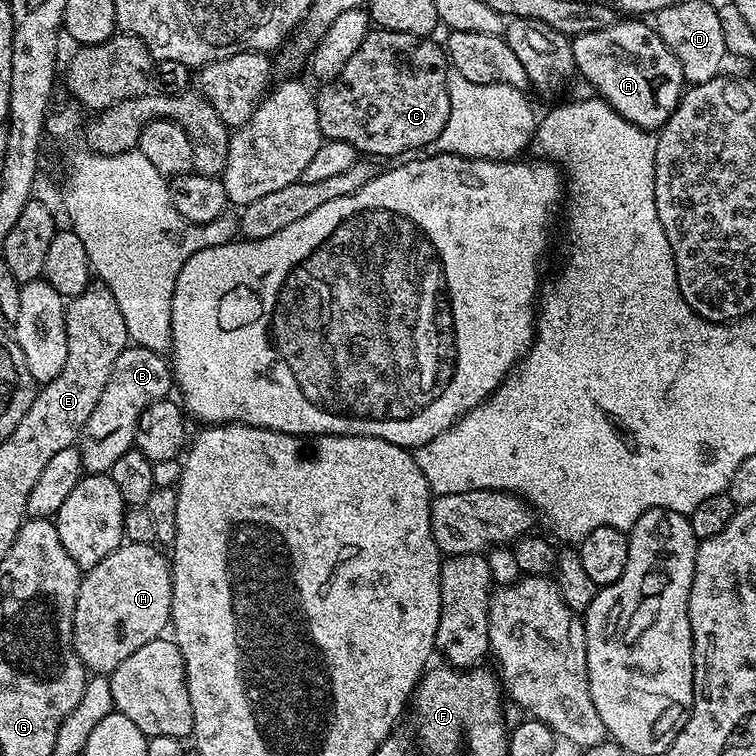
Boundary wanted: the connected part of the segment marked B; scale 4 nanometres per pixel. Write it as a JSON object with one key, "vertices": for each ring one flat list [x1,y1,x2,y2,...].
{"vertices":[[135,346,124,348,114,362,114,370,110,370,106,390,102,390,102,398,98,398,94,414,86,418,86,426,80,432,78,447,85,473,111,473,114,462,118,462,122,454,133,451,138,418,142,410,146,410,146,406,154,402,165,399,171,393,168,391,173,391,173,388,172,369,169,361,161,353]]}

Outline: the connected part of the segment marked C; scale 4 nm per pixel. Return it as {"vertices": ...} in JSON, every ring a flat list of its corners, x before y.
{"vertices":[[369,31,342,72,315,93,321,137,350,142,368,158,403,157,411,148,432,146,450,117,450,65,445,49,434,41,414,34]]}

